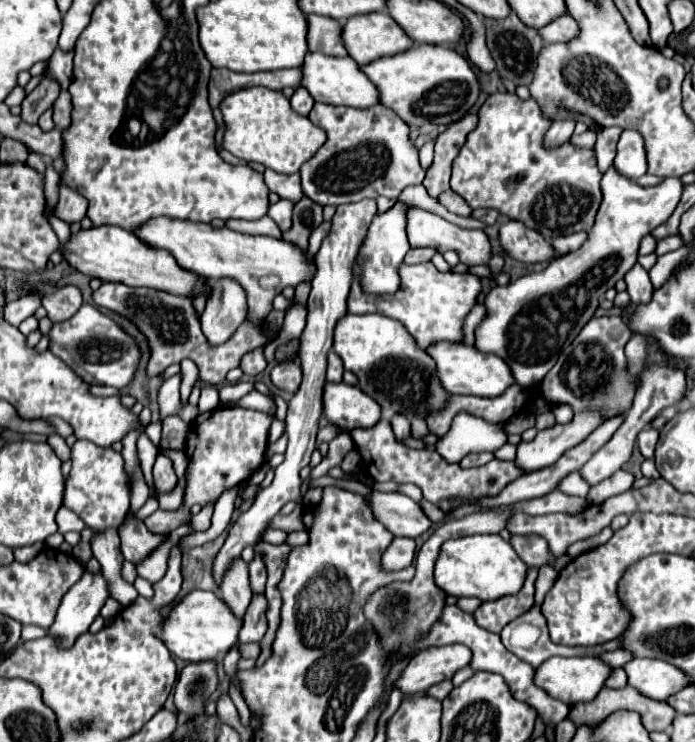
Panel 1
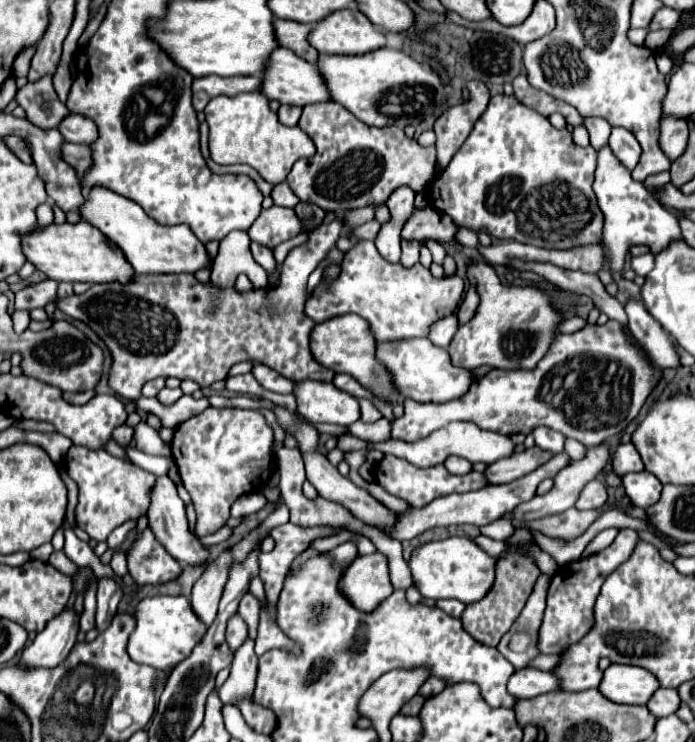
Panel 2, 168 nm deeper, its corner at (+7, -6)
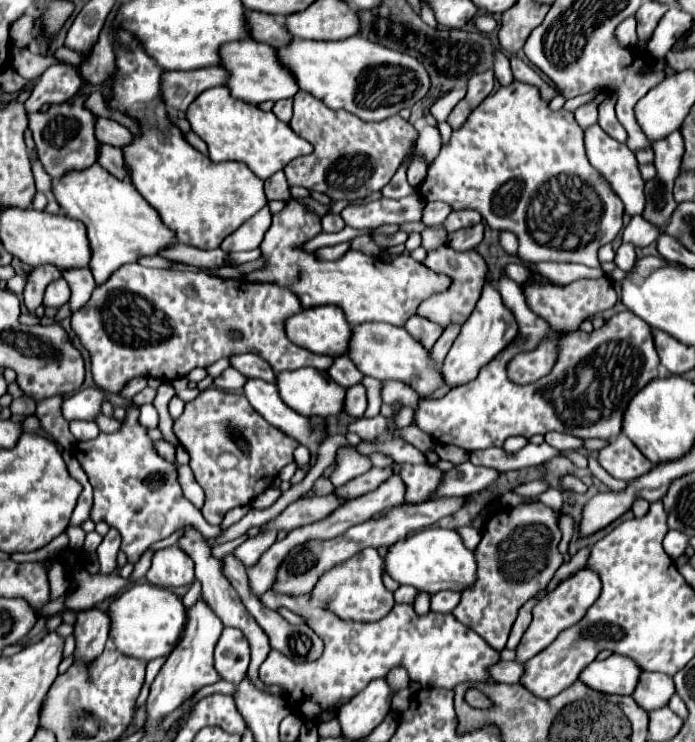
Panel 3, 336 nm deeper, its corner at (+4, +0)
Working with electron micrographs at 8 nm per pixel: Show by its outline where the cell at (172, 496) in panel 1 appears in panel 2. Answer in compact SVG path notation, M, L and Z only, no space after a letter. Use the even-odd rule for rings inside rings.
M151 529L143 531L143 541L135 541L127 555L129 573L137 585L159 585L173 581L183 571L179 561L175 561L155 539Z

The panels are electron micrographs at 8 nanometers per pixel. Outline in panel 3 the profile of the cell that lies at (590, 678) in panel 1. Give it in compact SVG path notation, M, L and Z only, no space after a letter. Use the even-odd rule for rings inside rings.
M502 661L498 667L490 669L490 675L494 675L494 681L498 683L520 683L524 677L526 669L524 663L514 663L514 661Z

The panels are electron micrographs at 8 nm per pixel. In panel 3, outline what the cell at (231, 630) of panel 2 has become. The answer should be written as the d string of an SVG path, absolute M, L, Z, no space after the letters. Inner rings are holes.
M226 627L216 643L214 667L224 681L240 683L250 663L250 643L242 631Z

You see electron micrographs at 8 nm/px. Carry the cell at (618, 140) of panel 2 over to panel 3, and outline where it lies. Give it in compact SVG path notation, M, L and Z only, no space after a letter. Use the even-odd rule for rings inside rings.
M608 95L606 101L602 101L598 109L600 109L600 119L598 119L600 127L602 127L610 137L614 137L616 141L626 143L626 139L628 139L626 129L622 127L622 123L618 121L618 117L616 117L616 113L614 113L614 95Z

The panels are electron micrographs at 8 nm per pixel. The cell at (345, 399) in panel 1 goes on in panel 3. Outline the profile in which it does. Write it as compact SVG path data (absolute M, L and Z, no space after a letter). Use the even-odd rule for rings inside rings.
M302 367L298 371L276 373L276 385L288 407L302 415L330 417L344 411L346 389L340 387L328 373Z

